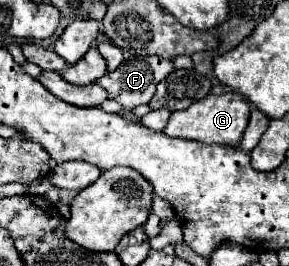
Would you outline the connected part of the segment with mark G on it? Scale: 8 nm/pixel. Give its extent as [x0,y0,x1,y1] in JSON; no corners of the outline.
[164,92,250,146]

